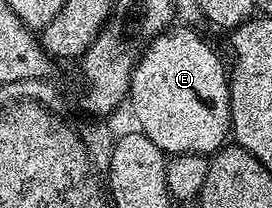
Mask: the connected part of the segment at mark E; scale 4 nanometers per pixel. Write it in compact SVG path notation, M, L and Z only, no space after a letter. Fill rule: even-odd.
M178 25L157 35L143 51L130 82L128 103L134 106L134 115L139 123L137 126L167 156L184 153L209 156L227 142L232 131L227 68L224 63L222 67L217 53L194 31L197 30Z

